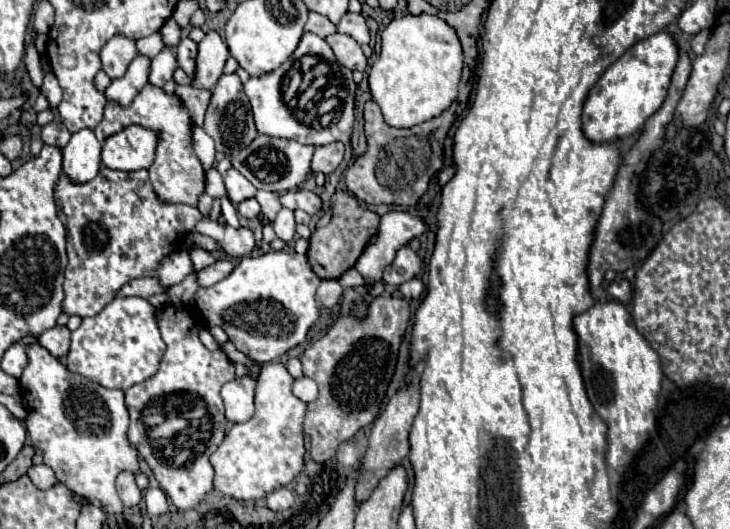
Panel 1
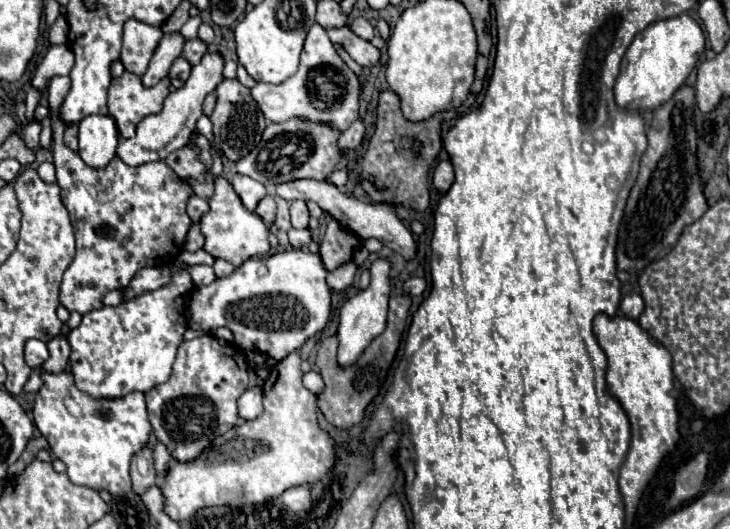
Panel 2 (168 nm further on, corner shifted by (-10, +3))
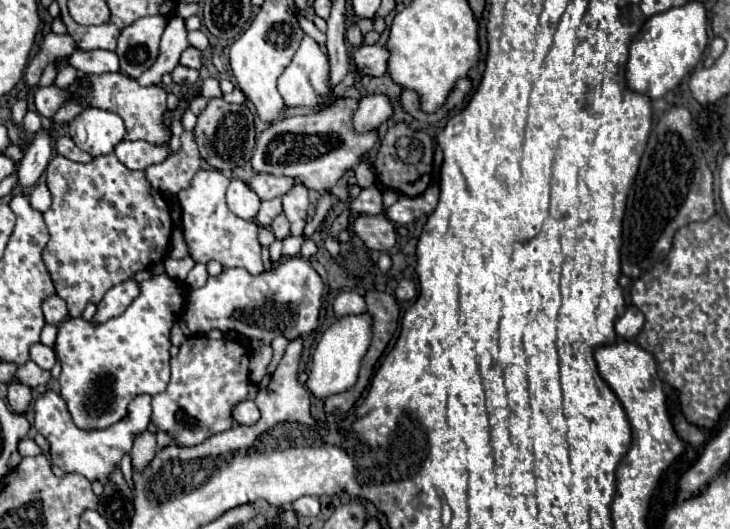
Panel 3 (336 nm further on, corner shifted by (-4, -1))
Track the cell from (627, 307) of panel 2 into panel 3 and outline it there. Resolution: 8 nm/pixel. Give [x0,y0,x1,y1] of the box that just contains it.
[615,306,645,342]

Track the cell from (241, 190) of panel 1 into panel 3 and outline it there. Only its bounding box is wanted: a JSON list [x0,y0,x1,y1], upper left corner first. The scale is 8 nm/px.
[227,178,259,220]

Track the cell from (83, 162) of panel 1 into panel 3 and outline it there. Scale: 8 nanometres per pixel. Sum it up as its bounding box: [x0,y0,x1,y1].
[75,108,125,156]

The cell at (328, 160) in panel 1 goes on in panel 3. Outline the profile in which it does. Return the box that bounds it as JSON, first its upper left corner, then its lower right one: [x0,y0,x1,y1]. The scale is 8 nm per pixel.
[353,94,393,132]

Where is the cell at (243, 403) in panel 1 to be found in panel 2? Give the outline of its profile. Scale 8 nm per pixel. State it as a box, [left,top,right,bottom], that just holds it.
[239,386,263,420]

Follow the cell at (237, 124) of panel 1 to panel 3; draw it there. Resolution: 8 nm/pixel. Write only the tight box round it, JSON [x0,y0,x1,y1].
[193,98,255,174]

